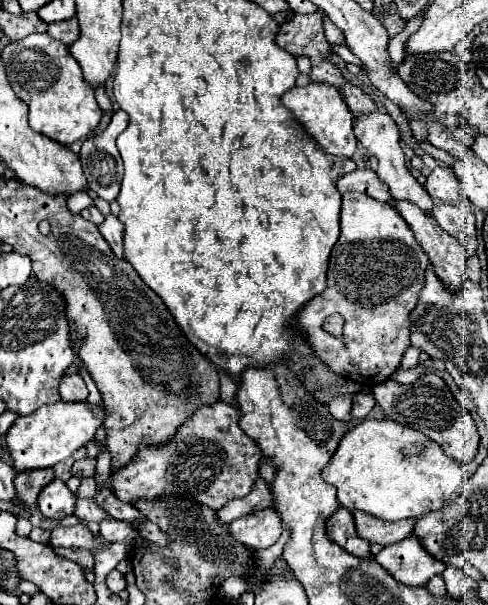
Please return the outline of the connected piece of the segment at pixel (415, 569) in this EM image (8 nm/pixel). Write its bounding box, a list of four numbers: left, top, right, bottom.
[375,535,445,585]

